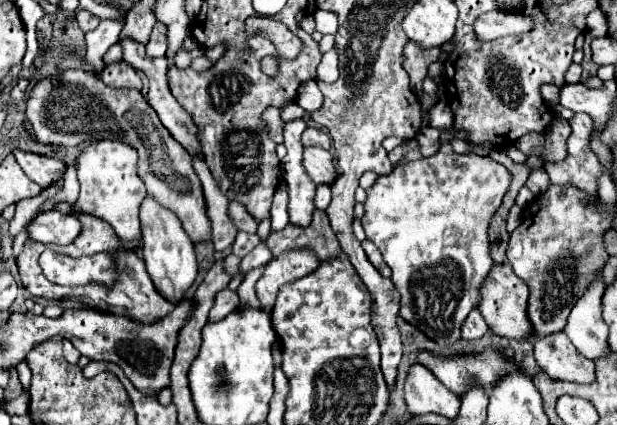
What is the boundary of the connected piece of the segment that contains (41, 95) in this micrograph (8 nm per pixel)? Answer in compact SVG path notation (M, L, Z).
M64 69L54 77L38 81L30 99L26 101L26 117L40 143L74 147L82 141L120 139L138 149L138 175L146 183L148 195L156 197L164 207L174 211L192 243L212 239L212 225L206 213L206 199L202 183L192 169L192 159L166 127L158 115L144 101L138 89L110 89L100 77L84 69Z

